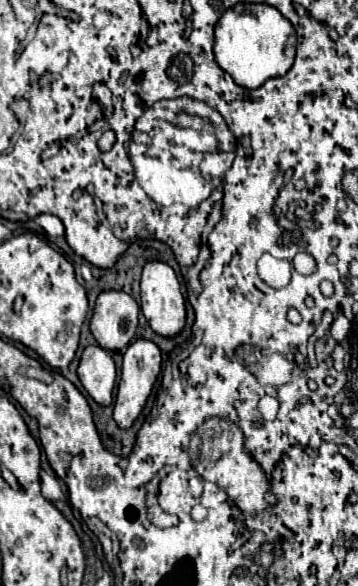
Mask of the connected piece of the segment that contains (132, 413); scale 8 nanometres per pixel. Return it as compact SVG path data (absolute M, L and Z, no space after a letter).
M145 339L133 341L123 355L121 381L117 387L117 397L115 397L115 407L113 407L113 419L121 429L129 429L133 425L133 421L139 417L159 373L161 373L161 351L159 351L159 347L151 341L145 341Z

